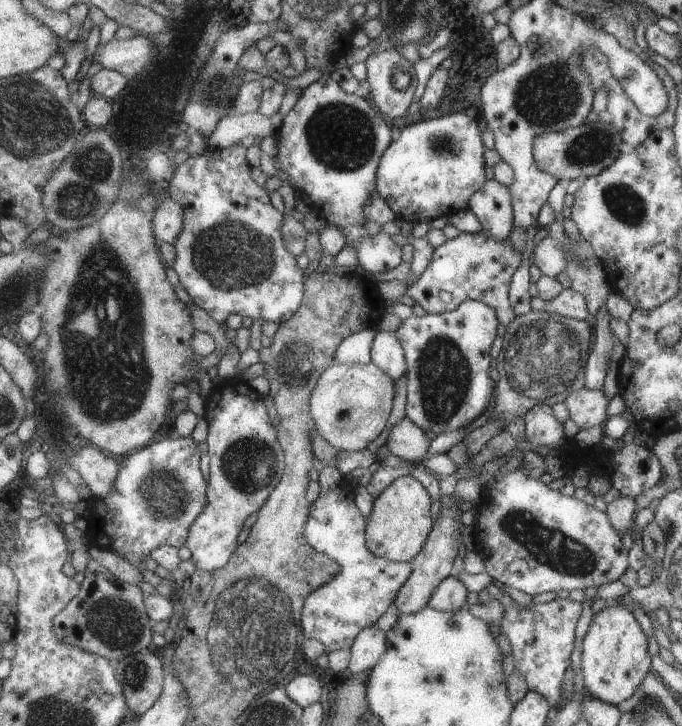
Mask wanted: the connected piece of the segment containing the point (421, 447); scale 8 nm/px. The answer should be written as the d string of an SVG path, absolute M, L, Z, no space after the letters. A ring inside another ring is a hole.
M405 416L389 430L384 443L391 455L409 462L427 458L429 444L430 441L425 437L425 431L413 425Z

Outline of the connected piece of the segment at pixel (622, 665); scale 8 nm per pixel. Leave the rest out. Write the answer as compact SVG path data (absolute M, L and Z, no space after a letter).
M614 602L591 616L581 652L580 668L585 690L593 698L613 706L627 700L650 671L647 637L632 612Z

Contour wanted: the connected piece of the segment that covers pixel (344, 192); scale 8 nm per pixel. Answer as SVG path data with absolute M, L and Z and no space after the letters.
M320 77L302 90L297 103L282 116L276 135L278 170L287 176L294 188L309 198L311 206L317 206L327 225L335 226L342 233L346 245L355 250L358 271L366 277L391 271L402 262L402 247L395 244L389 234L379 231L369 236L364 226L367 219L363 207L375 190L376 169L391 142L389 128L371 102L355 93L346 94L328 77Z

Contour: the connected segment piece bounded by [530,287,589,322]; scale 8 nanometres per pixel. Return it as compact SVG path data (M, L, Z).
M567 287L549 301L542 300L538 296L530 298L530 310L544 311L551 315L578 319L583 322L589 316L583 296Z

